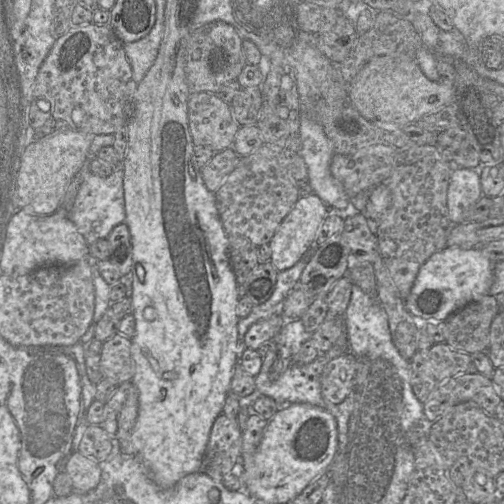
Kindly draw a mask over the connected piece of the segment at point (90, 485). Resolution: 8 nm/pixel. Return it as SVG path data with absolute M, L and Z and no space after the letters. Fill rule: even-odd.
M80 451L72 454L66 462L65 472L69 475L76 492L94 489L101 479L100 464Z

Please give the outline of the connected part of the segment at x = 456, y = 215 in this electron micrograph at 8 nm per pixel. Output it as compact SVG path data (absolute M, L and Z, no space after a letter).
M454 166L447 195L449 219L452 224L463 223L463 214L483 195L480 176L473 169Z

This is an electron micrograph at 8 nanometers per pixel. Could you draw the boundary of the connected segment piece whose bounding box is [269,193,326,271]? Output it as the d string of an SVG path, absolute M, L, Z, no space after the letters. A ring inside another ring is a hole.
M316 194L300 197L269 242L272 251L270 263L278 271L286 270L295 265L312 246L317 231L325 218L326 206Z

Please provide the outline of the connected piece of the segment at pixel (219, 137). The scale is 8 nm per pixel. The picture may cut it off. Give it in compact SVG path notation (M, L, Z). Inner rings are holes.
M208 92L189 96L188 124L193 145L208 147L215 153L231 148L240 128L230 104Z

